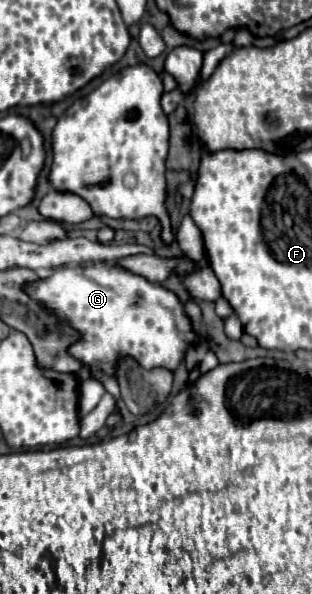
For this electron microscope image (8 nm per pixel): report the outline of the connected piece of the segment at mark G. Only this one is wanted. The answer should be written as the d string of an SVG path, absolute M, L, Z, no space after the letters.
M103 261L59 267L51 277L27 287L27 293L33 299L41 301L45 307L51 307L61 319L65 319L73 329L81 333L81 341L73 343L69 347L69 353L91 371L103 369L111 375L111 359L115 359L115 355L131 355L133 359L139 359L143 367L159 367L159 363L163 363L163 367L173 371L181 363L189 343L193 343L195 339L195 335L191 333L189 317L185 315L185 309L175 293L163 289L157 283L147 283L147 279L139 279L139 275L123 271L123 267L115 267L115 263Z

